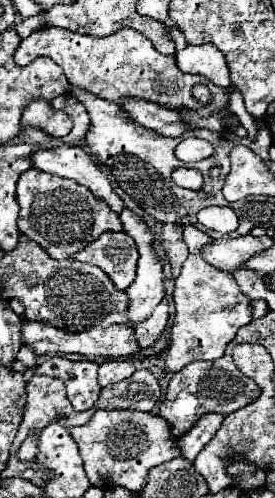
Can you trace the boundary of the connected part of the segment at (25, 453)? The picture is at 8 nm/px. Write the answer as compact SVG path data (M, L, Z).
M32 432L32 436L28 436L18 450L20 460L34 460L34 456L36 456L36 432Z

